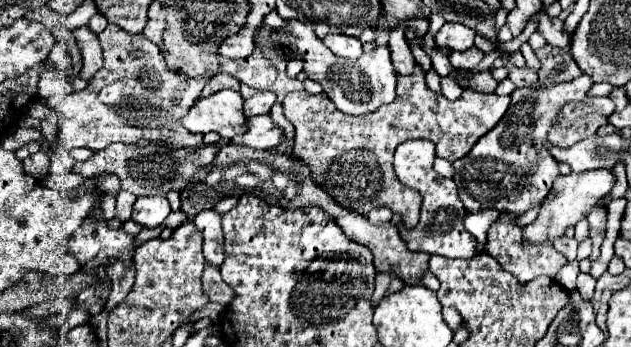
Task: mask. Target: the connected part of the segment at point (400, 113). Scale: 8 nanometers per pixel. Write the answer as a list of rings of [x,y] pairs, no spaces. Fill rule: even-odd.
[[[420,64],[414,66],[412,74],[400,74],[396,72],[396,100],[378,112],[366,114],[366,116],[348,116],[336,110],[332,100],[326,94],[310,96],[308,92],[290,92],[284,102],[284,116],[292,122],[296,128],[296,138],[294,138],[294,148],[290,156],[298,160],[300,164],[308,166],[312,172],[312,180],[342,208],[354,210],[362,216],[368,216],[370,210],[376,208],[388,208],[394,214],[400,214],[404,220],[406,228],[416,228],[418,218],[420,218],[420,206],[422,206],[422,196],[416,194],[414,190],[406,190],[404,184],[398,184],[398,178],[392,168],[392,156],[394,150],[400,142],[412,140],[412,138],[430,138],[436,144],[436,156],[450,162],[460,160],[466,156],[472,146],[488,132],[492,130],[504,112],[508,110],[510,96],[498,96],[498,94],[484,94],[476,92],[472,88],[466,88],[458,100],[448,100],[442,92],[432,92],[426,82],[424,82],[424,70]]]

